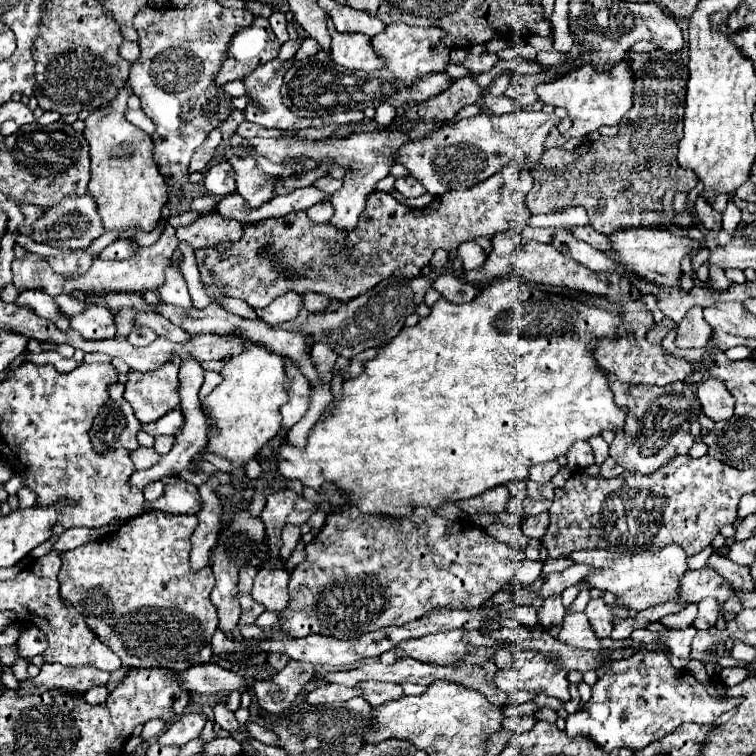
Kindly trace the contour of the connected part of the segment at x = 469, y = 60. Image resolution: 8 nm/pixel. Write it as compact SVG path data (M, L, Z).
M484 52L480 56L468 54L466 60L464 60L464 68L472 74L478 74L478 72L488 72L496 62L498 62L498 56L490 54L490 52Z

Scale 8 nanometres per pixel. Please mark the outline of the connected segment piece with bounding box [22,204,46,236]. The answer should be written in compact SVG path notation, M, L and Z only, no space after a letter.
M24 204L22 206L22 214L26 216L24 224L28 222L28 234L26 236L32 236L34 234L34 222L38 218L42 218L42 212L46 212L46 208L42 208L42 206L32 206L32 204Z

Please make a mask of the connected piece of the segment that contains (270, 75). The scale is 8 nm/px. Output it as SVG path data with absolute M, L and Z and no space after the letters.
M270 60L268 64L264 64L262 68L256 68L254 74L250 74L244 84L248 88L248 96L250 96L250 102L244 110L246 114L246 120L254 122L254 124L260 124L264 128L278 128L278 130L298 130L298 128L326 128L326 126L342 126L342 124L354 124L354 122L360 122L364 118L362 112L334 112L334 114L328 114L328 116L316 116L316 118L300 118L296 116L294 112L290 112L284 104L282 104L282 96L280 96L280 86L282 86L282 78L284 78L284 72L286 68L290 68L294 60L288 60L288 62L278 62L278 60Z

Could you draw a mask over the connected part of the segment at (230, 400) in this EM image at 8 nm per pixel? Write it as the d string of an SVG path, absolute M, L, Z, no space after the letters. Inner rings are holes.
M250 342L244 344L242 354L230 356L230 360L222 360L222 364L222 384L218 384L204 400L204 406L208 408L216 428L220 430L220 434L210 438L210 448L206 450L228 458L234 466L234 484L240 484L240 478L244 474L242 464L256 458L260 448L280 432L280 406L288 400L288 376L282 356Z

